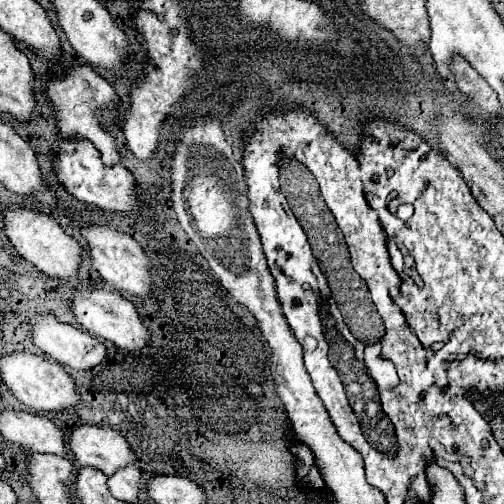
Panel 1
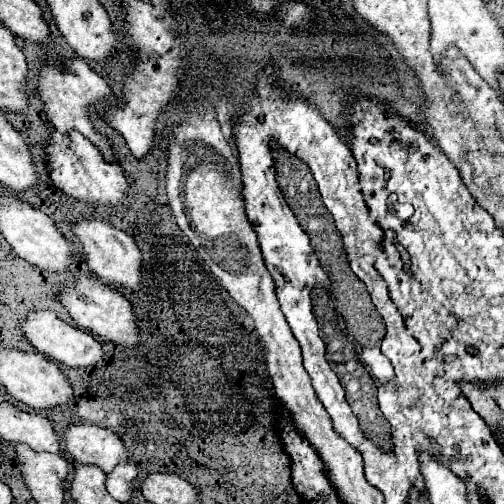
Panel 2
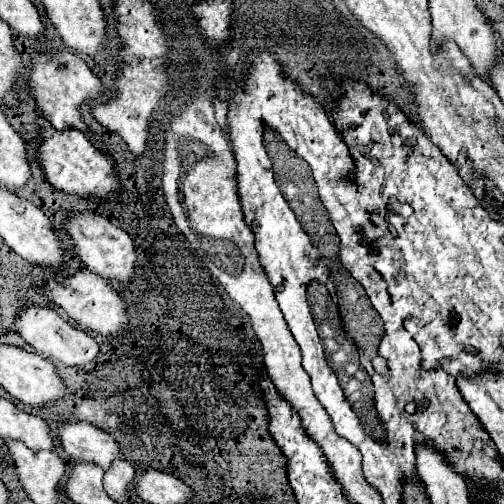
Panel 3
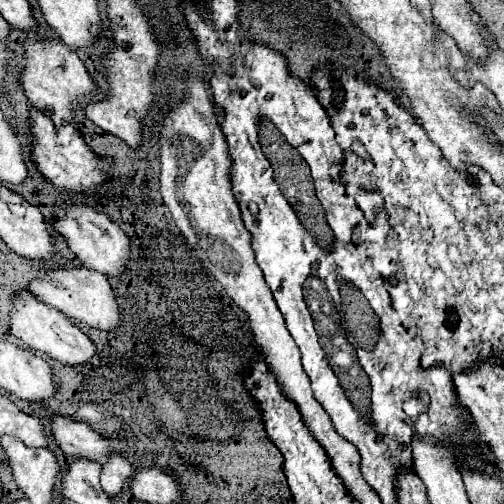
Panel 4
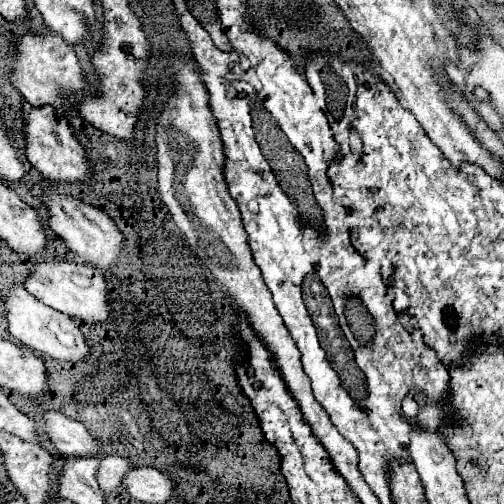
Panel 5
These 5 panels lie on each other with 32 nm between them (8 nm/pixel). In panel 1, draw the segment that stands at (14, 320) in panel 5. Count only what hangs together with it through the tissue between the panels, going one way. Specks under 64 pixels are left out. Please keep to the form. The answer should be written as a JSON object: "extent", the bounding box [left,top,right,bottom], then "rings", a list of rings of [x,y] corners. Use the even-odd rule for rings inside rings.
{"extent":[30,314,108,370],"rings":[[[50,314],[48,316],[34,316],[30,320],[30,330],[32,330],[34,344],[64,368],[70,366],[72,370],[92,370],[108,358],[108,350],[104,348],[104,344],[96,336],[90,336],[88,332],[78,330],[70,324],[62,324]]]}

